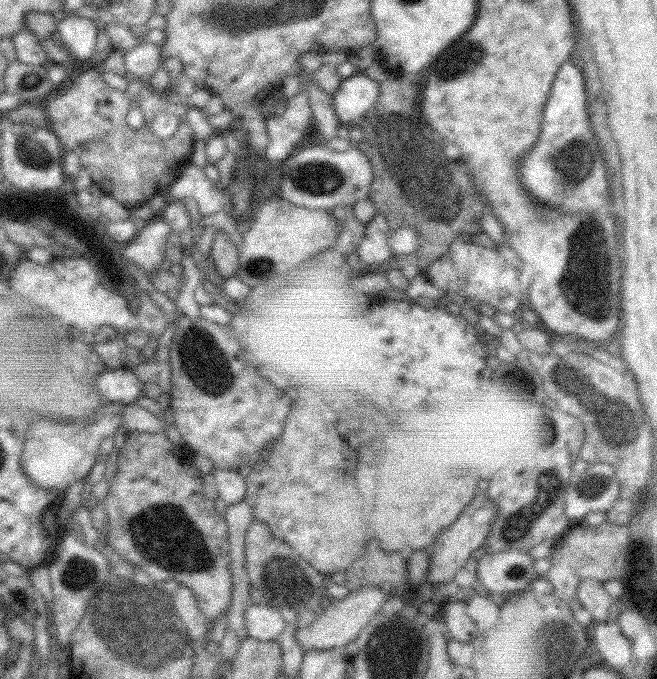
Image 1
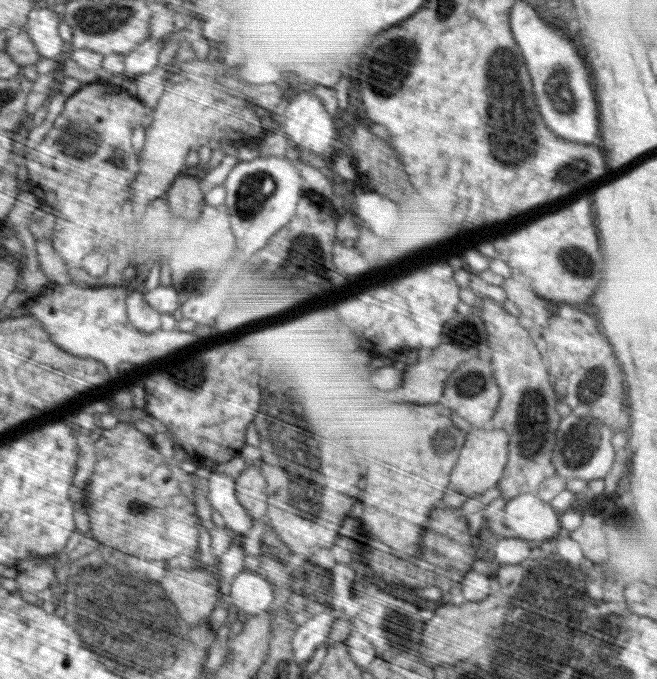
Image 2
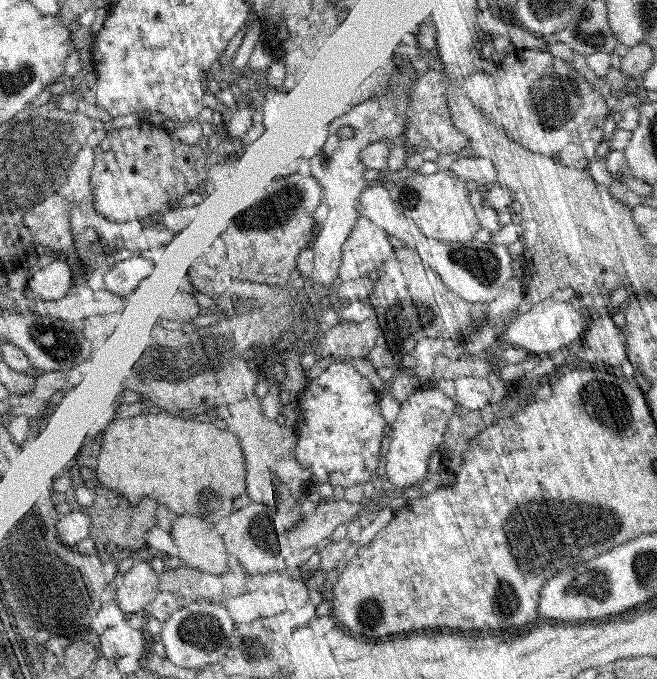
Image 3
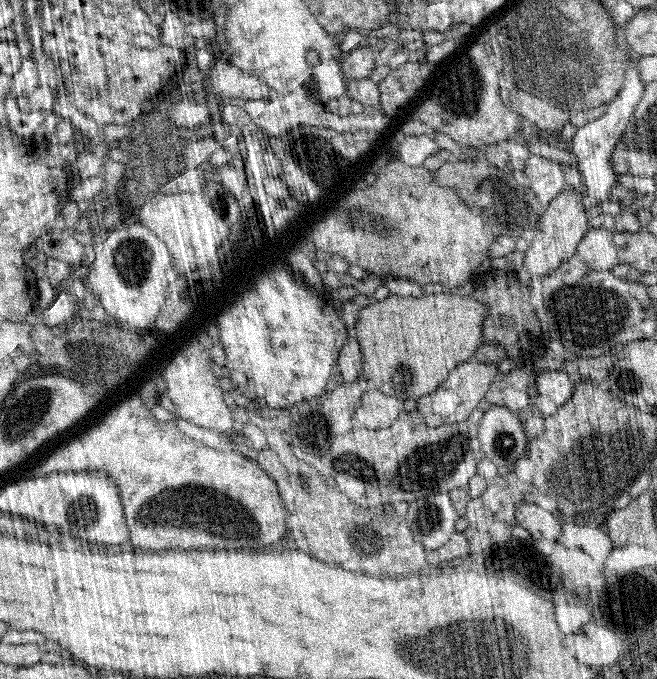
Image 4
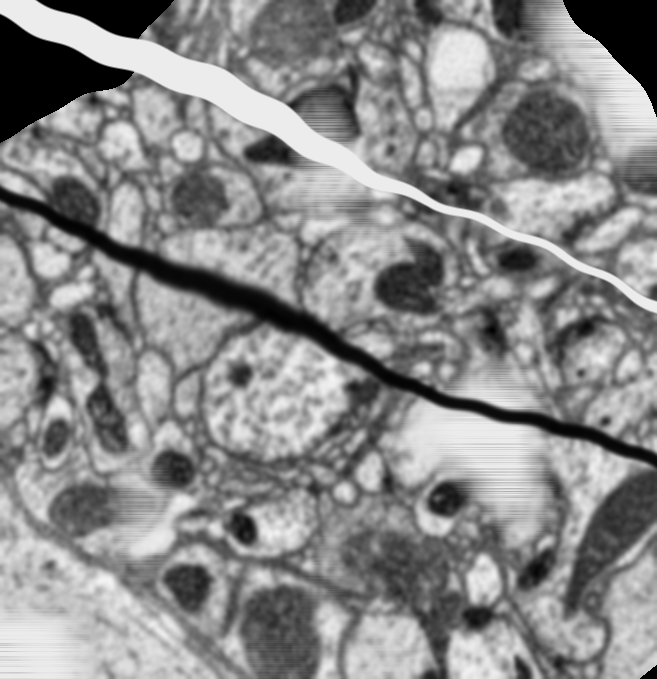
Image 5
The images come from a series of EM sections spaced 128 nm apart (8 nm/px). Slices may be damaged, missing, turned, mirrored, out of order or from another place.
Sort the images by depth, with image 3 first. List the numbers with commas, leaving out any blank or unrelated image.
3, 2, 4, 1, 5

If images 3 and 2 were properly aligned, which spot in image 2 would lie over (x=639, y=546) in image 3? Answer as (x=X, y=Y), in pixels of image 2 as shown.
(x=525, y=26)

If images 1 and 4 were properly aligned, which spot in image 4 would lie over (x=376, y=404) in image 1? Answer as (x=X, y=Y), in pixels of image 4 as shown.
(x=320, y=287)

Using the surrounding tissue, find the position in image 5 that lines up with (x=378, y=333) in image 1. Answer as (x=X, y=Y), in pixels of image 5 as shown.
(x=314, y=401)

